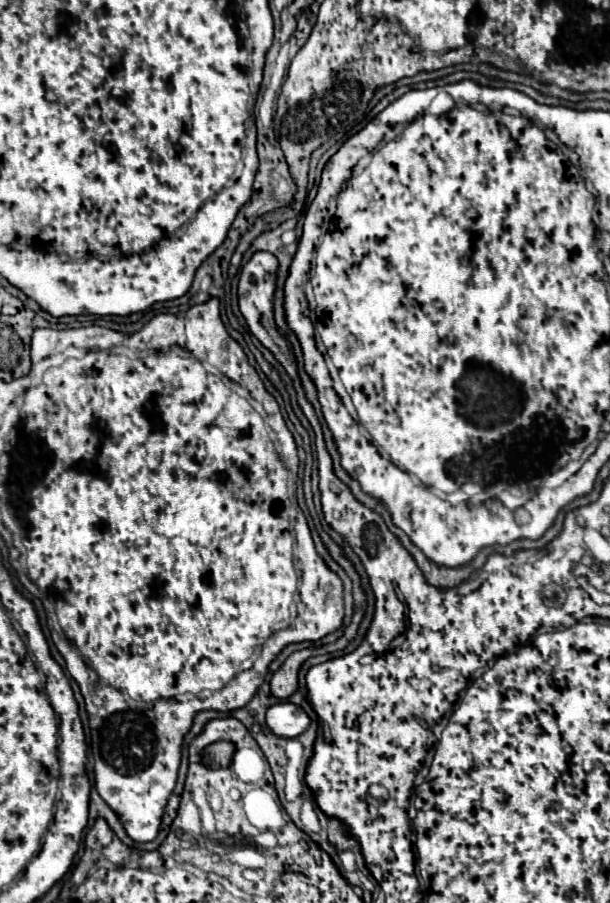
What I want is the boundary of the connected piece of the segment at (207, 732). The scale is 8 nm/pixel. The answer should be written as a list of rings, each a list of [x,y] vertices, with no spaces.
[[[226,717],[226,719],[214,719],[210,721],[204,731],[192,741],[190,751],[202,751],[208,745],[216,743],[216,741],[232,741],[236,745],[236,749],[240,747],[252,747],[256,749],[256,741],[252,739],[252,735],[248,733],[248,729],[234,717]]]

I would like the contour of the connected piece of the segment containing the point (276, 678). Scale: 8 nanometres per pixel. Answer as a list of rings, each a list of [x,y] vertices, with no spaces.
[[[302,649],[292,653],[284,661],[284,665],[272,675],[272,681],[270,681],[270,689],[274,697],[288,699],[298,691],[298,669],[310,655],[320,655],[320,649]]]

